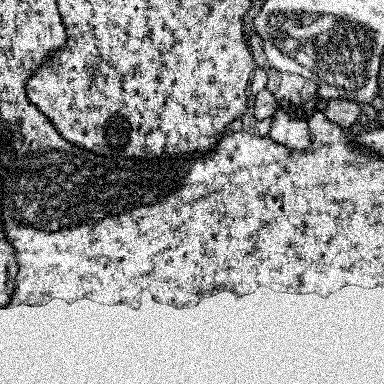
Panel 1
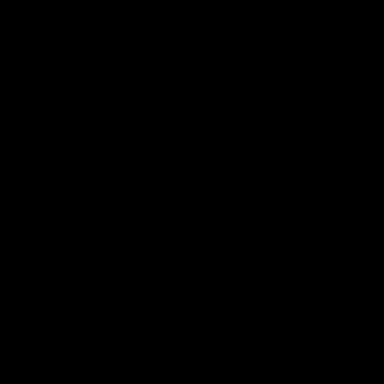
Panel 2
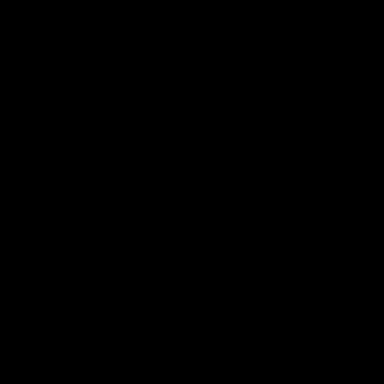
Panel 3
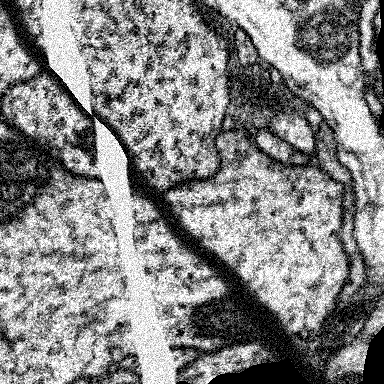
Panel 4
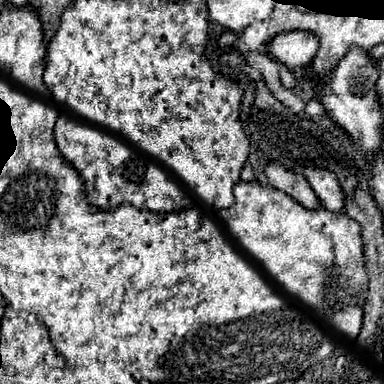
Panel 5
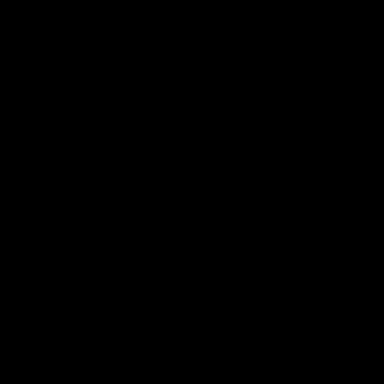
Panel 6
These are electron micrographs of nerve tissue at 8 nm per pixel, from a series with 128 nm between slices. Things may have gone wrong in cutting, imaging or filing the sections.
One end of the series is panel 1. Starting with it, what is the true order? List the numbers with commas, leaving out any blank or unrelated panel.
1, 4, 5

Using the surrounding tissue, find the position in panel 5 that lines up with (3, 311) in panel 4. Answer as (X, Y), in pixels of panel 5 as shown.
(37, 324)

